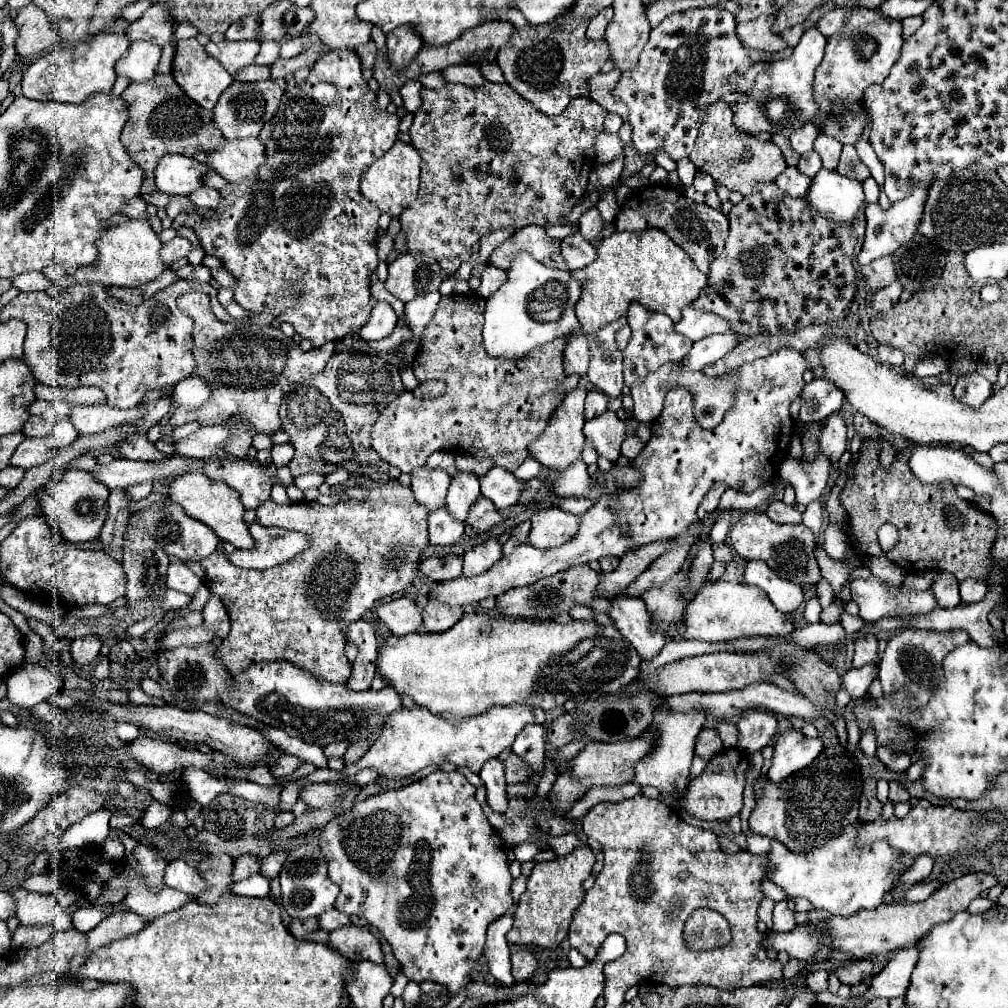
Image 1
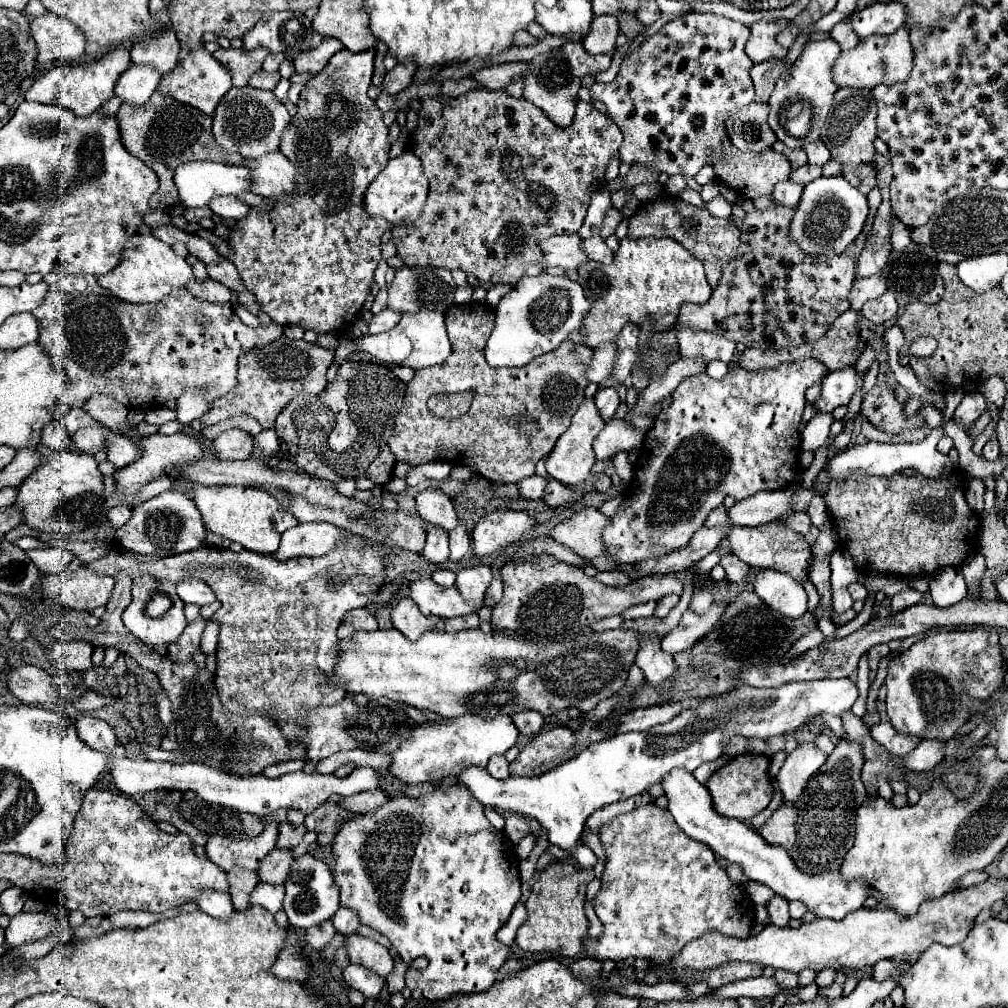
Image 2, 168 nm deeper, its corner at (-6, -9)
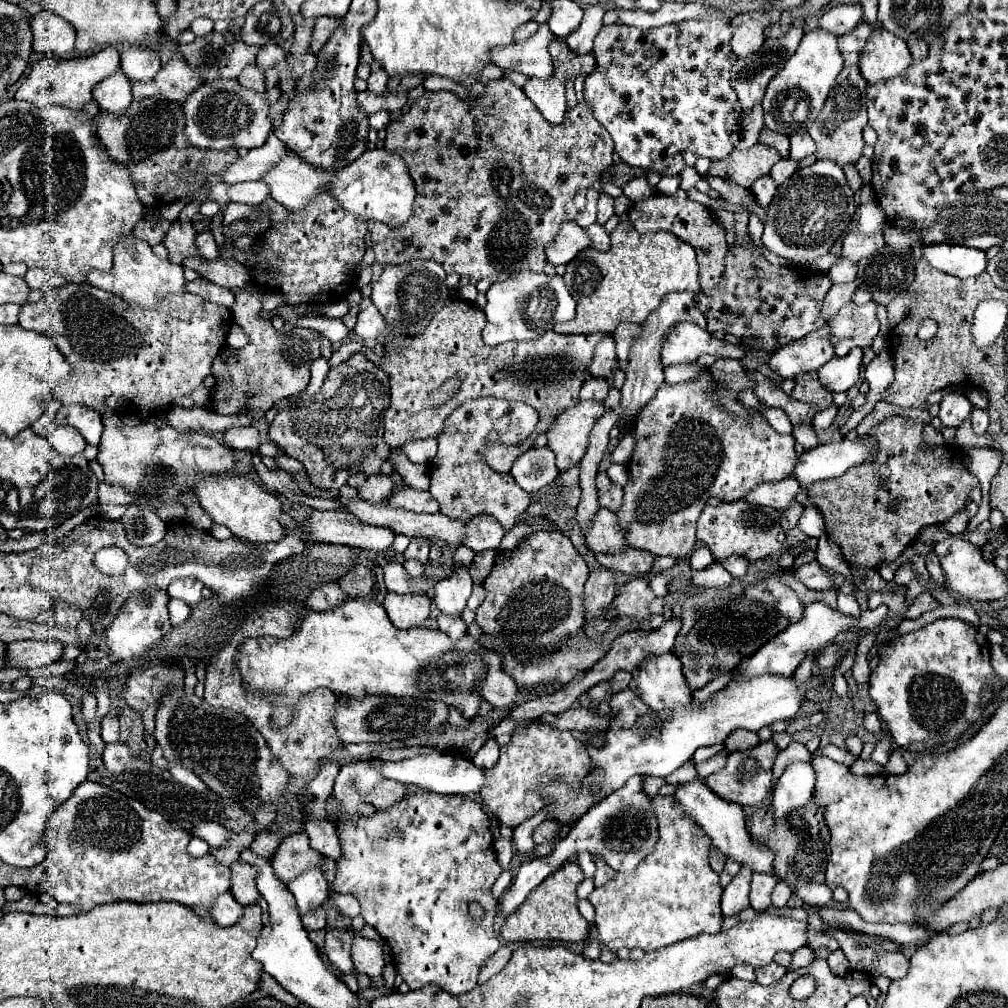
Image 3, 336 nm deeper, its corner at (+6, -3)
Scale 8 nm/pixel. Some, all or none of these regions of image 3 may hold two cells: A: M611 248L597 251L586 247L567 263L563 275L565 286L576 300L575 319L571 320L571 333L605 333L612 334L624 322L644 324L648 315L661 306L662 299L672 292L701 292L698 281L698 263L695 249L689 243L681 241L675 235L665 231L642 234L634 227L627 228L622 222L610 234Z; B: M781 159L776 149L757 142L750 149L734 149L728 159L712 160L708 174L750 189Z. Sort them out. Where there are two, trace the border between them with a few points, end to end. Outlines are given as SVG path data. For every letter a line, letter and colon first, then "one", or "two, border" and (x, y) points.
A: one
B: one

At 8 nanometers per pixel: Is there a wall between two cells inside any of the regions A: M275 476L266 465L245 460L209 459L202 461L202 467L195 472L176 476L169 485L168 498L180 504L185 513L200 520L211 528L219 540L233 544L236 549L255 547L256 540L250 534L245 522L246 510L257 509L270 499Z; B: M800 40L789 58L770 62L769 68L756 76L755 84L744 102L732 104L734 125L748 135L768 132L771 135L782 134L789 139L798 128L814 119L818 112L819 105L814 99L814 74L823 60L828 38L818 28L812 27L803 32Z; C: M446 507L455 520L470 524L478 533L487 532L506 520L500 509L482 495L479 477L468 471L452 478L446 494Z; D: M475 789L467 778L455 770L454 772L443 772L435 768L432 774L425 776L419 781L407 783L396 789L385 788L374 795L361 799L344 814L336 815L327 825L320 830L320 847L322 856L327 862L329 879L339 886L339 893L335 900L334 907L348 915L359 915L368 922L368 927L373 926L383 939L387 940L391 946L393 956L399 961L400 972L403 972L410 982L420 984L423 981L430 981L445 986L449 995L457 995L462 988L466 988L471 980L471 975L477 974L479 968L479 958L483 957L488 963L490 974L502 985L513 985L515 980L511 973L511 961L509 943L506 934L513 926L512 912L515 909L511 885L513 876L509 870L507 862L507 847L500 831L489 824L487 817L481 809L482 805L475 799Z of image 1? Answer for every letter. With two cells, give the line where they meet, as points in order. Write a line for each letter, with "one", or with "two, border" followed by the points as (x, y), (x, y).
A: two, border (201, 469), (212, 479), (222, 479), (230, 485), (238, 493), (240, 503), (246, 509)
B: one
C: two, border (482, 495), (470, 506), (466, 522)
D: two, border (511, 912), (500, 915), (486, 928), (483, 948), (484, 955)

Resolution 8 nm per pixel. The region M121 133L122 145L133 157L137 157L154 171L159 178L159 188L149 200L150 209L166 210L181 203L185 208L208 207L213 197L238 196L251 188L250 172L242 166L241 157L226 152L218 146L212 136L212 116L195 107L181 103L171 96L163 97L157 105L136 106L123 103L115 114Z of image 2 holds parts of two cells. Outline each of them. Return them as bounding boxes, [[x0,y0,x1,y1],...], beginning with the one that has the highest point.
[[115,96,242,210],[173,160,251,208]]

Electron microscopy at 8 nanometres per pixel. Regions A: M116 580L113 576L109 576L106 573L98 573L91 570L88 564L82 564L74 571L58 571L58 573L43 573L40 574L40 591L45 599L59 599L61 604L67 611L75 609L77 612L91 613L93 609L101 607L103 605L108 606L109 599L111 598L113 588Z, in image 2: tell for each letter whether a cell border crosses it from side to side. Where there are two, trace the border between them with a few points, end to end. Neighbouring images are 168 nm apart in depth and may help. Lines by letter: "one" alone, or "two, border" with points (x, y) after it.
A: one

